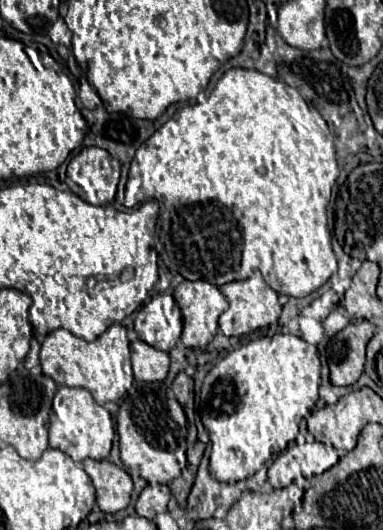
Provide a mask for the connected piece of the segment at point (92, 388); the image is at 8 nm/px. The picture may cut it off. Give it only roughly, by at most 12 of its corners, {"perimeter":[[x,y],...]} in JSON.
{"perimeter":[[113,324],[93,342],[63,328],[41,344],[45,376],[97,404],[133,384],[129,340]]}

